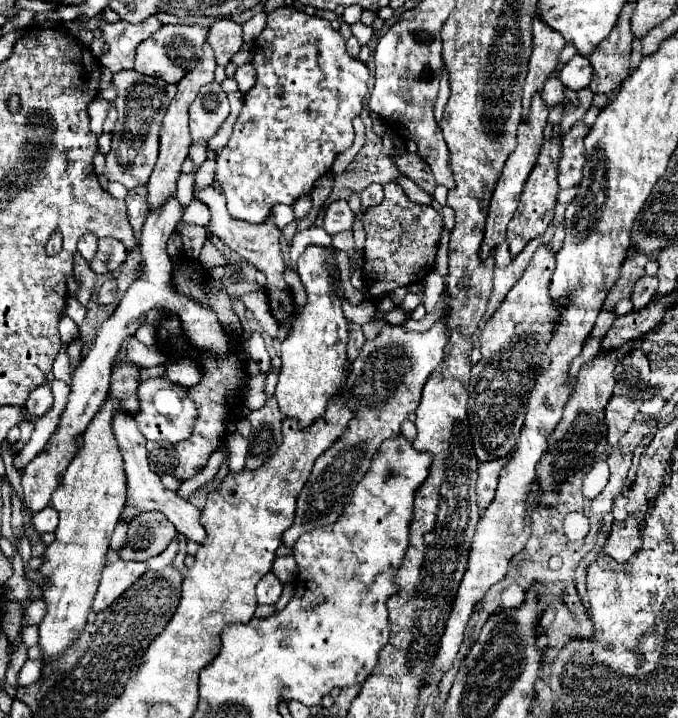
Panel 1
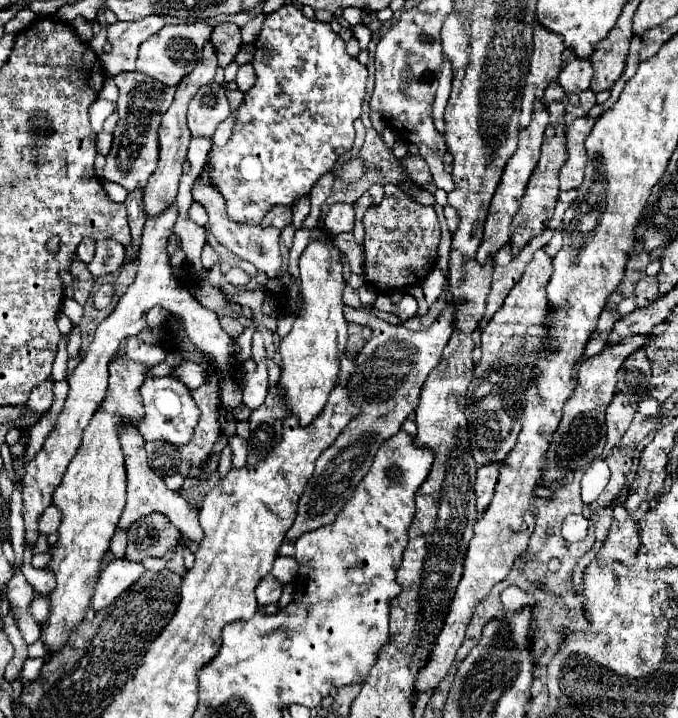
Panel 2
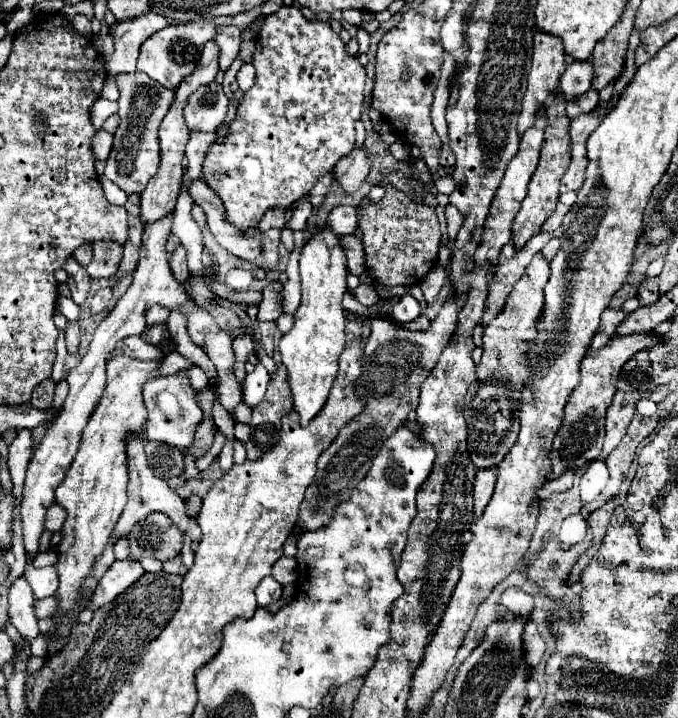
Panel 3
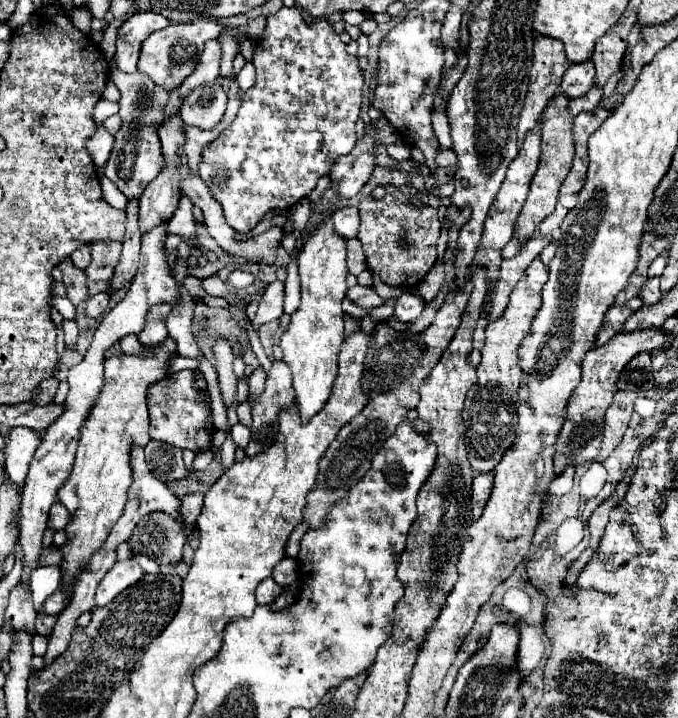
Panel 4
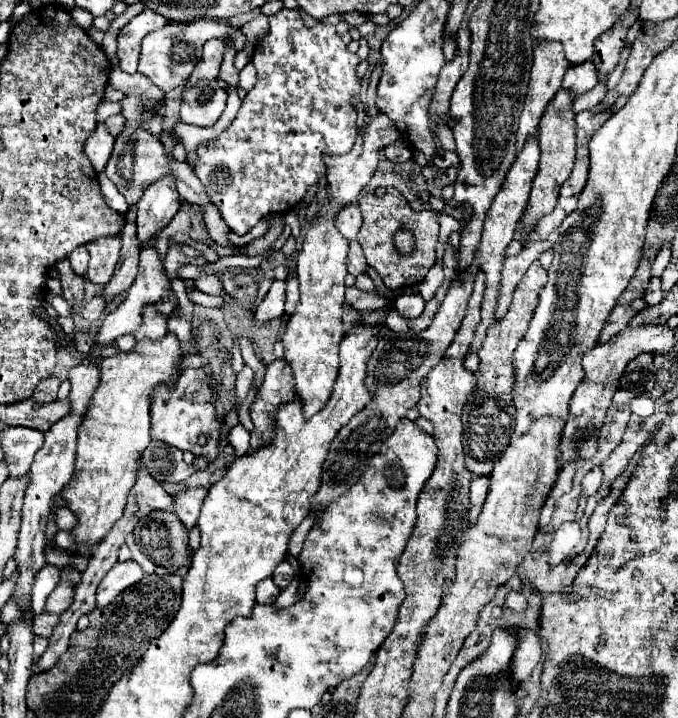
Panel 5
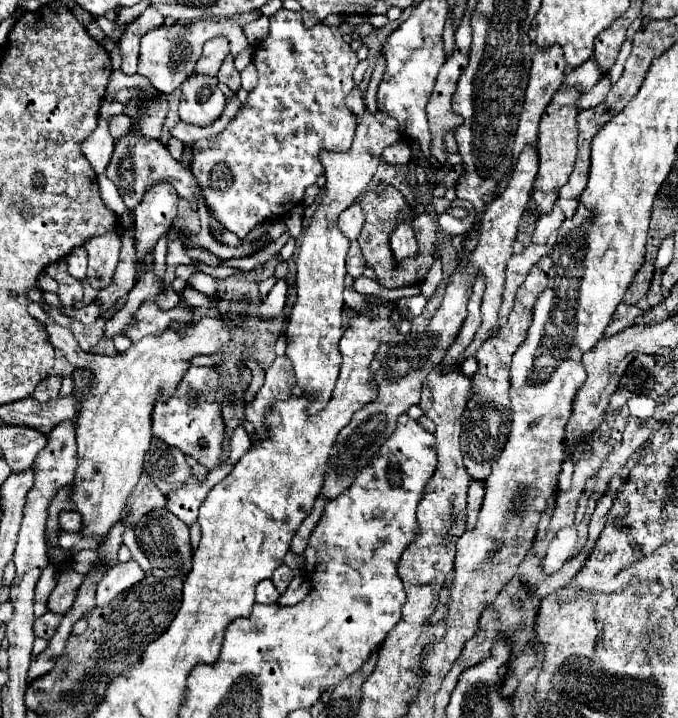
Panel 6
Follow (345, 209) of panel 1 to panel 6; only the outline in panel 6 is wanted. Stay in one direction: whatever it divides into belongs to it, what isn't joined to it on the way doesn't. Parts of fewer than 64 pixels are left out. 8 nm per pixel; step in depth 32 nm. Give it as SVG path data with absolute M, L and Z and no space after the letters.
M352 204L348 210L344 210L338 218L338 226L342 230L342 234L348 238L348 240L356 240L358 234L362 232L362 226L364 226L364 212L362 212L362 206L360 204Z

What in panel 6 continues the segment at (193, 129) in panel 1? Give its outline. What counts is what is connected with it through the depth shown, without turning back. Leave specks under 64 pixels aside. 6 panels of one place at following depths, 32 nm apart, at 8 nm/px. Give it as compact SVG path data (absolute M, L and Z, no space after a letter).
M192 74L192 78L186 78L180 86L182 96L180 96L180 120L196 126L208 126L212 124L224 110L224 94L218 88L218 80L206 74Z

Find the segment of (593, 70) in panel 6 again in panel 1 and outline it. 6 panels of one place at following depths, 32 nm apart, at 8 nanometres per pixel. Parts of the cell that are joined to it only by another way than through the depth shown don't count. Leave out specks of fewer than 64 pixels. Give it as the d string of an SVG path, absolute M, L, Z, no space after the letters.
M576 54L562 70L560 70L560 82L568 88L568 90L582 90L588 88L590 80L592 80L592 66L588 62L588 58Z

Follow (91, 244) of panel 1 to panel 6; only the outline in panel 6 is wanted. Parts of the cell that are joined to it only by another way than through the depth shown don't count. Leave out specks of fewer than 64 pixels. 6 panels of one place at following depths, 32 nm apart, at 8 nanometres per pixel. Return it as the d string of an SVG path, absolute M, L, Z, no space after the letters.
M78 246L72 254L68 254L66 264L68 264L68 272L74 278L84 280L84 274L86 274L86 250L84 250L84 246Z

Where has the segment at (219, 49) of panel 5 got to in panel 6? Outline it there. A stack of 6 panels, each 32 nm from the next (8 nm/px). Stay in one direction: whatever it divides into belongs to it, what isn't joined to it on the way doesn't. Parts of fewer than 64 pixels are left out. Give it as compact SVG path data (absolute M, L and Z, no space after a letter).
M220 36L220 38L214 38L210 42L206 42L204 46L204 52L196 64L196 72L204 72L204 74L210 74L210 76L216 76L220 64L224 62L224 58L230 54L230 46L228 46L228 38Z

